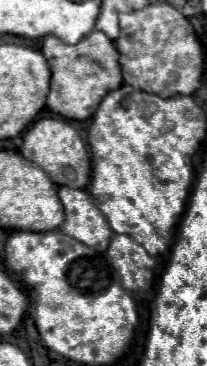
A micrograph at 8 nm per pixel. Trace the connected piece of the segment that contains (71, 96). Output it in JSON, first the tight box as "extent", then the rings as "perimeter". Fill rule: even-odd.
{"extent":[42,31,122,121],"perimeter":[[[92,31],[78,45],[66,45],[58,37],[48,35],[42,41],[42,53],[52,67],[52,81],[48,93],[48,109],[66,117],[84,121],[92,117],[108,91],[122,85],[122,71],[118,65],[118,51],[114,43],[100,31]]]}

